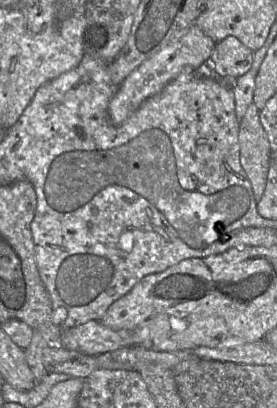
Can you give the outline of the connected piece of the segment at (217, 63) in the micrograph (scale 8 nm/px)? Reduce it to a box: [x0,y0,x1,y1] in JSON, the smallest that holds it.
[198,36,254,78]

